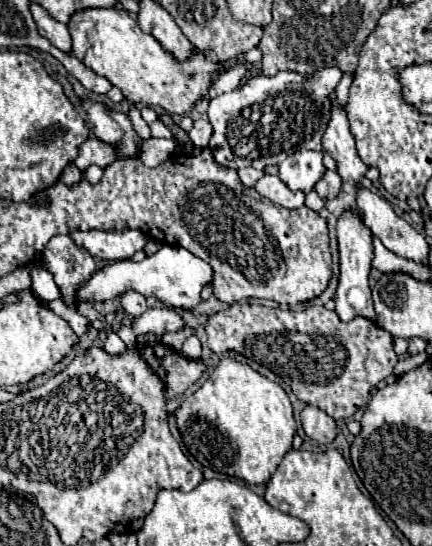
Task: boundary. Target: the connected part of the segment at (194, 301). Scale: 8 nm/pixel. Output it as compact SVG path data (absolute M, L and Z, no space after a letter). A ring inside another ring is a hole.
M162 246L154 256L144 258L142 262L120 260L102 270L96 270L94 276L76 292L80 302L106 302L116 298L126 290L136 290L142 296L156 296L160 302L172 308L188 308L194 310L200 304L200 292L204 286L212 284L214 270L208 262L194 256L186 248L180 246Z

